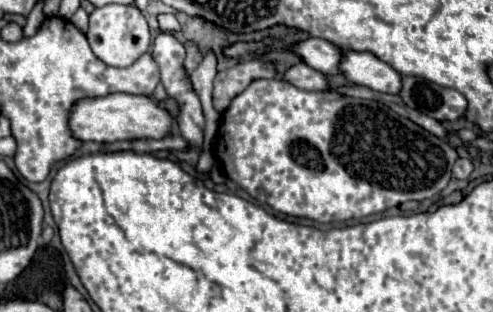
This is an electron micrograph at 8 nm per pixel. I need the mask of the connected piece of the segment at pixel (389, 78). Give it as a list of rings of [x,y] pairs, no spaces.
[[[348,50],[346,58],[342,58],[342,74],[348,82],[368,86],[376,92],[400,94],[402,90],[402,76],[370,52]]]

